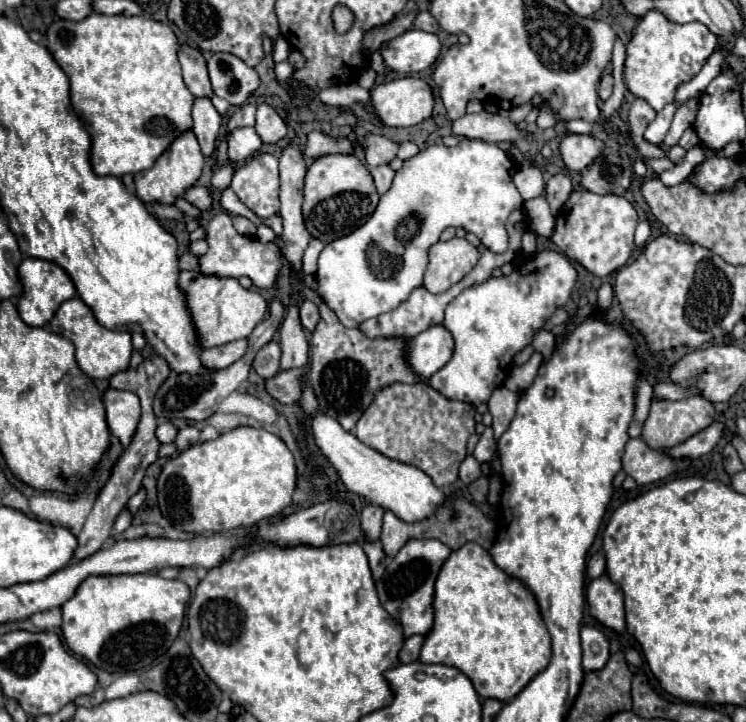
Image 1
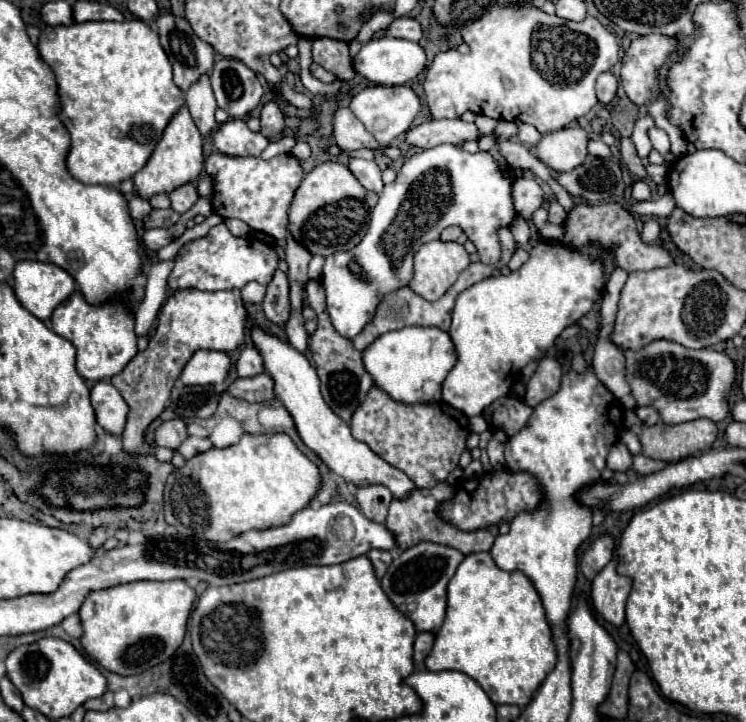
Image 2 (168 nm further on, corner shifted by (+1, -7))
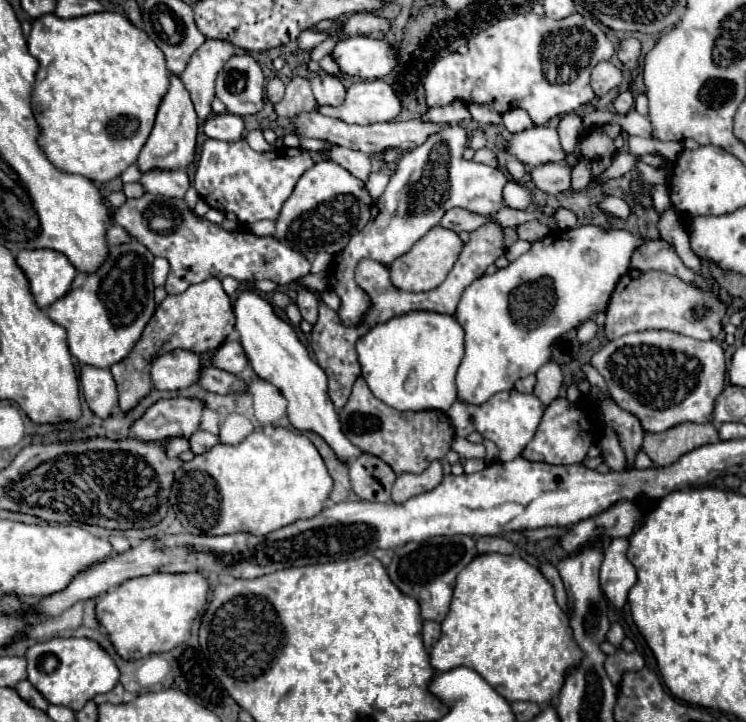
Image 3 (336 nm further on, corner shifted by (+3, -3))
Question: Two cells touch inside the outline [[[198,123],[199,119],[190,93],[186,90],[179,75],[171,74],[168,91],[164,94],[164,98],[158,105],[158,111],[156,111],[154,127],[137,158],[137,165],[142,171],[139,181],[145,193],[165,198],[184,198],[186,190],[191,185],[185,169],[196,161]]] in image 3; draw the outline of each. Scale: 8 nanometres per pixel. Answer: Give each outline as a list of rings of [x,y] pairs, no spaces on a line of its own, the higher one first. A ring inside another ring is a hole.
[[[170,75],[170,86],[164,94],[158,111],[154,127],[146,140],[140,155],[137,158],[137,165],[142,173],[158,168],[160,170],[186,169],[195,159],[196,139],[198,133],[199,119],[195,112],[190,93],[179,75]]]
[[[153,168],[141,174],[140,184],[145,193],[165,198],[184,198],[191,181],[185,169],[160,170]]]

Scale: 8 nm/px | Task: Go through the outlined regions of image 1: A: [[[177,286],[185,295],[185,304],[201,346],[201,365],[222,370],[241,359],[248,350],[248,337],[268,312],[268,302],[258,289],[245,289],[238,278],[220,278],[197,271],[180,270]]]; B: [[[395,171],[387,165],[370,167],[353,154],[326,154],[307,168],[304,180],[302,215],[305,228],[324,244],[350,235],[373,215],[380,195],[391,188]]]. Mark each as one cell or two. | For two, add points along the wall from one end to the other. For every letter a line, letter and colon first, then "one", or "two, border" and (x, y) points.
A: two, border (247, 340), (241, 338), (202, 350)
B: two, border (368, 168), (368, 173), (379, 195)

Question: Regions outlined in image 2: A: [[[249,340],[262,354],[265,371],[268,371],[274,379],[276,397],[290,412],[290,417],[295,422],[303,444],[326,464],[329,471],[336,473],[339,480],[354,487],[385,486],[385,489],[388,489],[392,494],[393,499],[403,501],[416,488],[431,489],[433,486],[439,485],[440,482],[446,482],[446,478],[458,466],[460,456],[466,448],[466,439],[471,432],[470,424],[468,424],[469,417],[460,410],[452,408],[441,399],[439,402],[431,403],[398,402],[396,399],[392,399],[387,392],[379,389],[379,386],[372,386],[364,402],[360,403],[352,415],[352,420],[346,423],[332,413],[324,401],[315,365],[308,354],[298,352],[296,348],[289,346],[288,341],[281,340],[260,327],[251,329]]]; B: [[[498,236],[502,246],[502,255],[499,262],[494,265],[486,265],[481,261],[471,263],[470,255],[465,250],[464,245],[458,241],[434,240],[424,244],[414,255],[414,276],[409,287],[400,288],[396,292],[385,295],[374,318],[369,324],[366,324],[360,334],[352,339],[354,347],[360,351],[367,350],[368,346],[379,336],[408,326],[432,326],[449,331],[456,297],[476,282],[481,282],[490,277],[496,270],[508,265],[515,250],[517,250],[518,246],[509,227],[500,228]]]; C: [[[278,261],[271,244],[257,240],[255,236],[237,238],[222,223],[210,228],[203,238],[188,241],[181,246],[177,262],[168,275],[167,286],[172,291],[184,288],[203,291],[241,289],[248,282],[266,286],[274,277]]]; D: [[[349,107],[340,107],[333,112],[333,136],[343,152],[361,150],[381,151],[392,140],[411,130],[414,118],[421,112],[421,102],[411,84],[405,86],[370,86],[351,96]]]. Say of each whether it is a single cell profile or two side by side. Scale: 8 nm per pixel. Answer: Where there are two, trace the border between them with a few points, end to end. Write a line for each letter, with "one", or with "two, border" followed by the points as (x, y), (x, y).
A: two, border (349, 423), (350, 432), (358, 440), (363, 441), (389, 463), (401, 469), (416, 487)
B: two, border (471, 263), (457, 276), (451, 286), (433, 301), (421, 297), (408, 287)
C: one
D: two, border (349, 107), (353, 115), (382, 149)

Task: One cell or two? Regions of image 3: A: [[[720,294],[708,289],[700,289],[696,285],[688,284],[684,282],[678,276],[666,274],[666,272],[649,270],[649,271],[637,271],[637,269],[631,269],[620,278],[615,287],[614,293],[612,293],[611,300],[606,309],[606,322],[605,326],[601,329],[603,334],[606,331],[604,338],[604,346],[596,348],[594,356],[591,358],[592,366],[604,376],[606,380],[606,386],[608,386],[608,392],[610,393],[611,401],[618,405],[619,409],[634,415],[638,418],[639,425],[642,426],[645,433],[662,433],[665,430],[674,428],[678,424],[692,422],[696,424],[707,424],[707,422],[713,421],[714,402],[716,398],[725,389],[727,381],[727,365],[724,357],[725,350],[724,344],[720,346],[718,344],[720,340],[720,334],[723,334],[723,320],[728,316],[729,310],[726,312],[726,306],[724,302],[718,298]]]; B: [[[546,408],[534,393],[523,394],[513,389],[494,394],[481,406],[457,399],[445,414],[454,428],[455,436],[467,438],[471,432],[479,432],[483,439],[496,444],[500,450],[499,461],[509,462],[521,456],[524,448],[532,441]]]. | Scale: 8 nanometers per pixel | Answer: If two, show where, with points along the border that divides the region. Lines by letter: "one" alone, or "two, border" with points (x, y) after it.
A: two, border (606, 339), (614, 339), (625, 333), (646, 329), (674, 331), (695, 339), (717, 339)
B: one

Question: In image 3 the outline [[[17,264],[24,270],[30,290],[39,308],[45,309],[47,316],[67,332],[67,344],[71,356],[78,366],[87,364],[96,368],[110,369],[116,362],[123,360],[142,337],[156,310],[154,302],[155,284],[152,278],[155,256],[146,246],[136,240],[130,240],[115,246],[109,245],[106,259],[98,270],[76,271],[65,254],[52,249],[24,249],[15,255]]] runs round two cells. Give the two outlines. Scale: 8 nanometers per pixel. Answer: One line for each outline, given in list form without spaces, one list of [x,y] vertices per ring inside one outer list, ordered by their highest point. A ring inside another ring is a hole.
[[[130,240],[109,245],[106,259],[98,270],[75,275],[70,291],[45,309],[47,316],[67,332],[67,344],[78,366],[87,364],[110,369],[123,360],[142,337],[156,310],[152,278],[155,256],[146,246]]]
[[[24,249],[15,257],[30,281],[30,290],[41,309],[48,309],[51,303],[65,296],[78,274],[66,255],[56,250]]]

